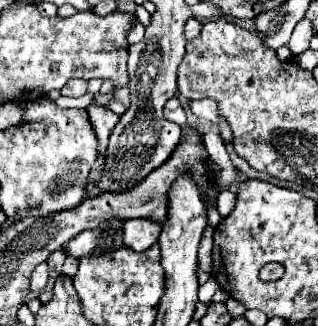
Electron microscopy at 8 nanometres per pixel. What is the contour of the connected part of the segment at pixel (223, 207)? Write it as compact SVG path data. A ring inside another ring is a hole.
M222 190L217 197L217 210L221 217L227 217L233 210L236 203L236 194Z

